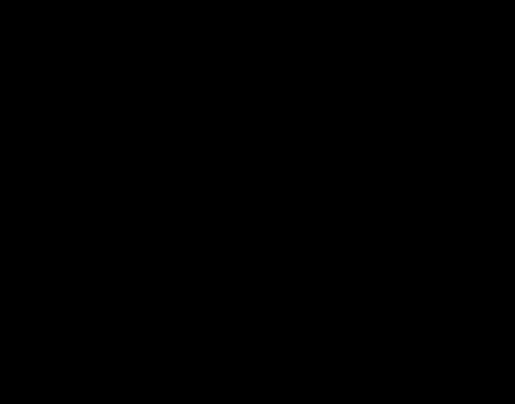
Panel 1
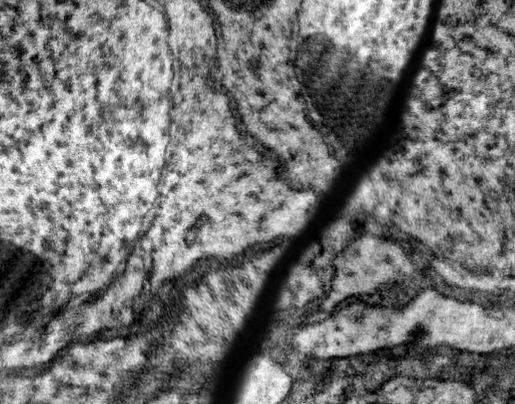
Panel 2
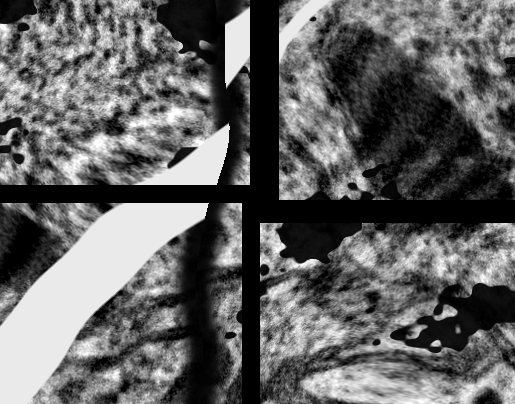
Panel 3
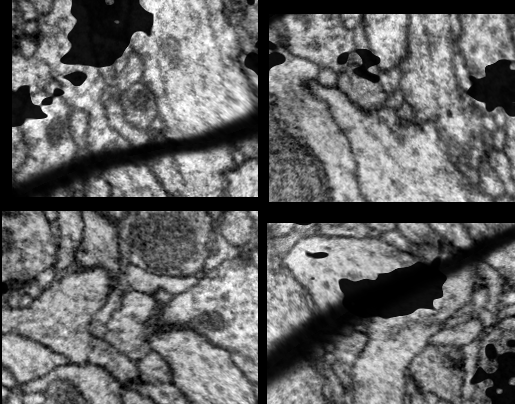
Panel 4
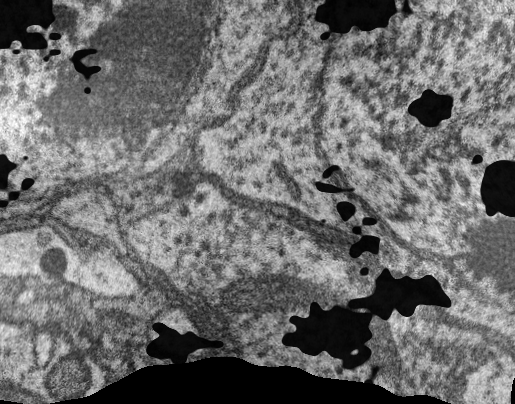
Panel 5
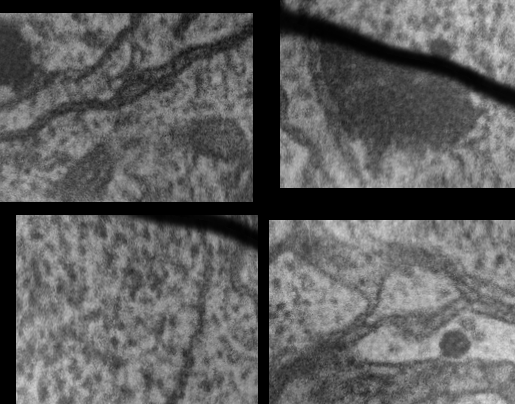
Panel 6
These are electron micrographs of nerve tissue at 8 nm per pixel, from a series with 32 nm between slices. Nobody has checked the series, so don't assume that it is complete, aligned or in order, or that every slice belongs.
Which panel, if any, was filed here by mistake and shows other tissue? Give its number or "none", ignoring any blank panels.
4

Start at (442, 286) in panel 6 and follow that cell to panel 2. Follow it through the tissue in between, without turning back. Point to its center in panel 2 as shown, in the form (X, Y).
(358, 273)

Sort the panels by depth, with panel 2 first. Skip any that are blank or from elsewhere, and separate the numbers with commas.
2, 3, 5, 6

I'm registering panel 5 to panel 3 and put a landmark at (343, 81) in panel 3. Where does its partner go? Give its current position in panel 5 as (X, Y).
(202, 15)

